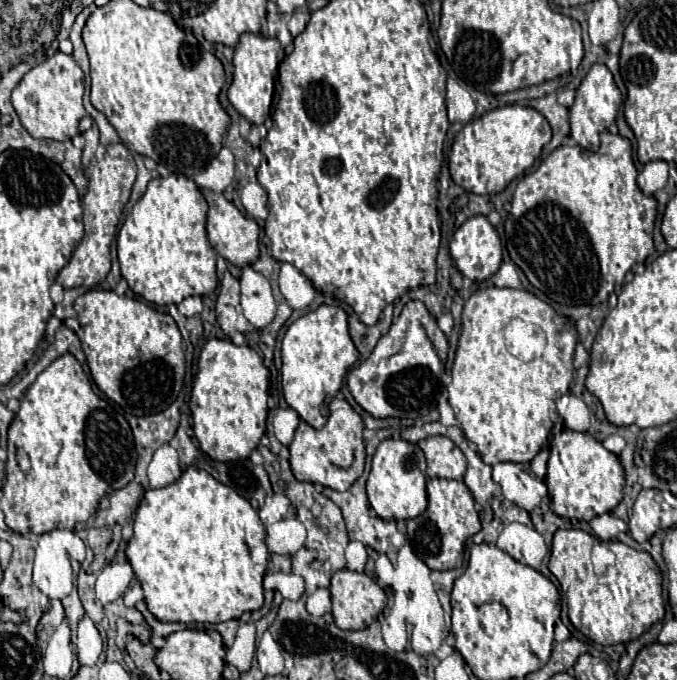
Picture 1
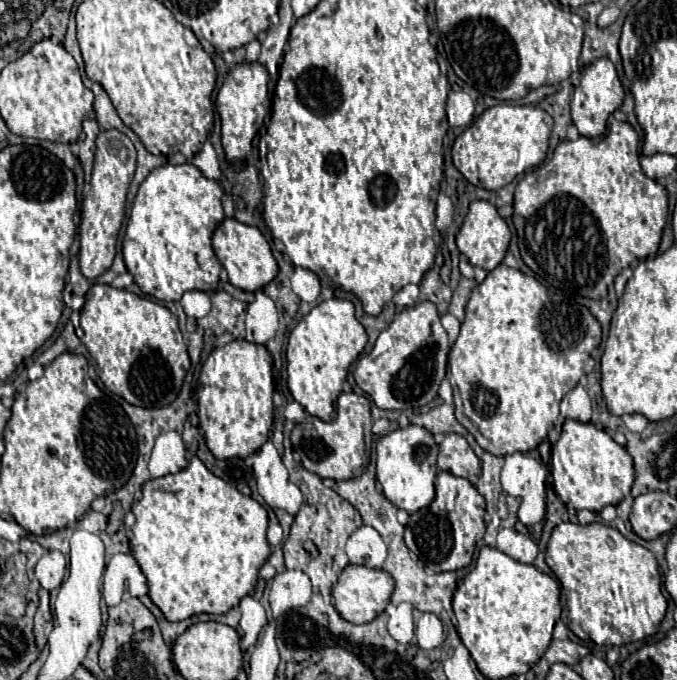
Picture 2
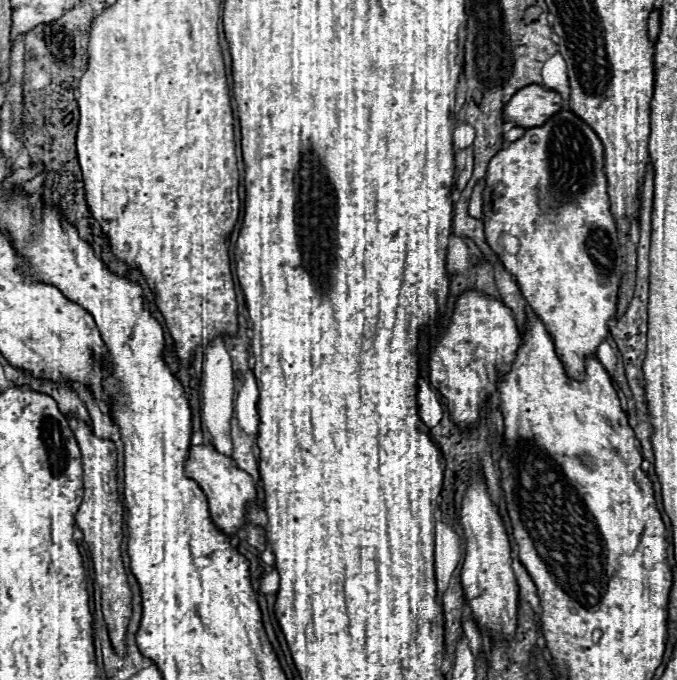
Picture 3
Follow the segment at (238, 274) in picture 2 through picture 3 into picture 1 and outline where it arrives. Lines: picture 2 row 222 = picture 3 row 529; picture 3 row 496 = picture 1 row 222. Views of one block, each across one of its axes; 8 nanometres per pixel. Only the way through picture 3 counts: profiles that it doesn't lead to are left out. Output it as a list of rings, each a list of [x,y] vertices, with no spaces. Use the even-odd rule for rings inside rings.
[[[202,190],[210,210],[208,210],[208,240],[212,244],[212,248],[222,256],[226,258],[230,264],[238,266],[238,268],[244,268],[248,264],[254,264],[260,256],[260,248],[258,248],[258,224],[244,216],[232,202],[228,202],[222,194],[216,194],[216,192],[208,192],[208,190]]]

